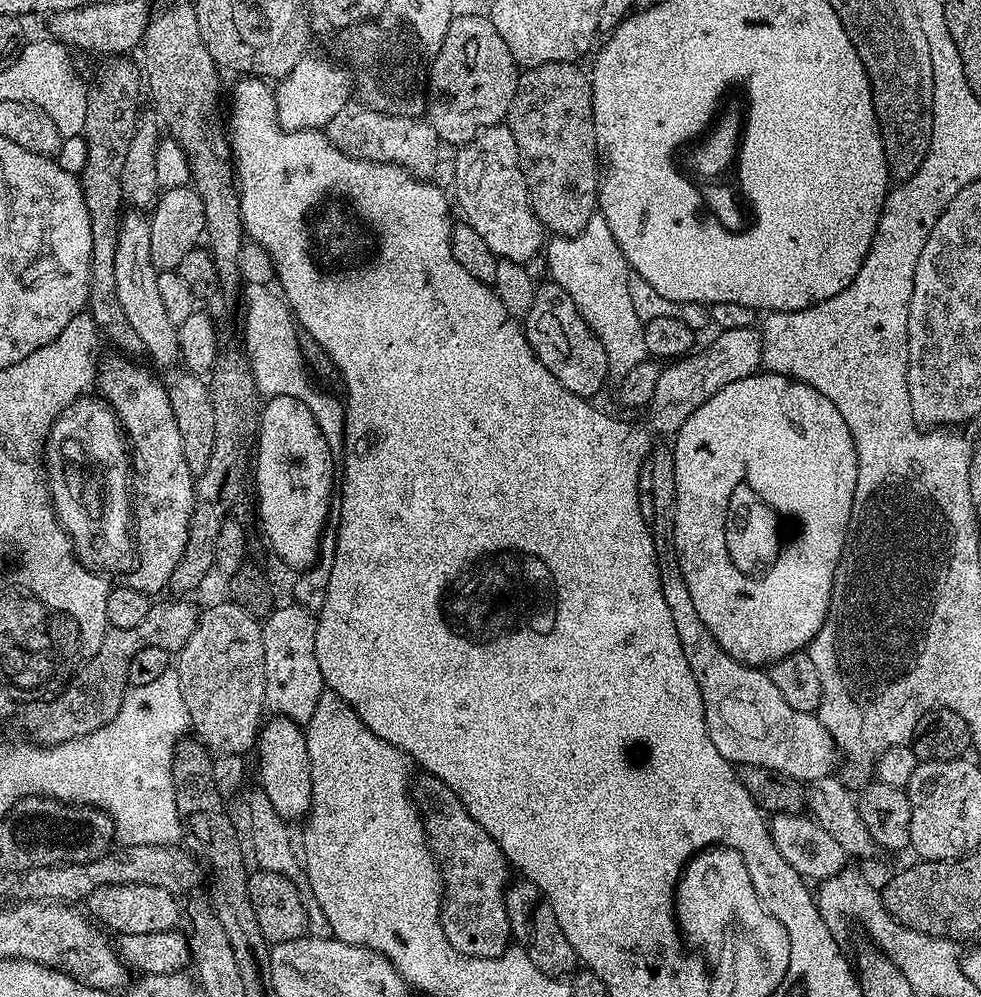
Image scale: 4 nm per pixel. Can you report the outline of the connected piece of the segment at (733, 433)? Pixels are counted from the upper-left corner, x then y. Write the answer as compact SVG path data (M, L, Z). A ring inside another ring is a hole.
M767 370L757 371L746 378L738 378L738 382L730 382L718 390L675 433L676 448L671 449L673 456L674 479L677 483L677 514L672 527L672 541L682 566L682 574L686 578L686 587L690 589L690 598L694 601L694 610L698 610L698 618L706 622L706 630L714 634L718 646L726 650L738 662L753 666L771 666L795 652L803 652L812 643L812 639L823 626L828 610L822 610L822 604L830 606L832 601L832 587L836 577L836 568L840 565L844 539L848 536L850 526L850 510L854 502L854 490L858 482L858 458L854 438L842 418L838 414L838 406L826 398L818 390L801 380L794 380L791 376L779 376L777 372ZM762 560L780 560L764 582L750 582L737 573L737 568L752 568Z

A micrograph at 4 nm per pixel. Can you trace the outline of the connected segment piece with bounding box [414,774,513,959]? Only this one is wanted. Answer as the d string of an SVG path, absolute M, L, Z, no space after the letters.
M427 774L421 777L414 784L414 800L423 815L428 844L443 876L442 930L454 950L462 955L495 957L507 951L513 939L504 901L504 892L510 883L508 859L498 842L470 818L466 806L445 780Z

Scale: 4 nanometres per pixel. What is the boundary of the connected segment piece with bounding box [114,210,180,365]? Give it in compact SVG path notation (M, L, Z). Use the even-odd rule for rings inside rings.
M128 211L120 216L120 232L116 235L114 254L116 293L119 301L122 302L127 321L138 334L139 347L152 355L151 363L153 365L177 363L180 355L180 347L176 341L177 325L173 324L166 314L166 306L162 306L162 294L158 294L158 270L150 258L149 219L143 211Z

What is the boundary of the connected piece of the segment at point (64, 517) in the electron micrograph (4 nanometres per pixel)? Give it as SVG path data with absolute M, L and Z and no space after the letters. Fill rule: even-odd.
M85 394L75 400L53 424L51 439L64 441L57 446L53 456L51 453L47 457L46 479L52 490L56 517L60 519L61 526L72 542L76 559L97 574L120 571L123 573L123 560L127 558L128 552L130 556L134 548L134 521L130 507L130 460L126 455L126 444L118 427L116 413L103 399L93 396Z

